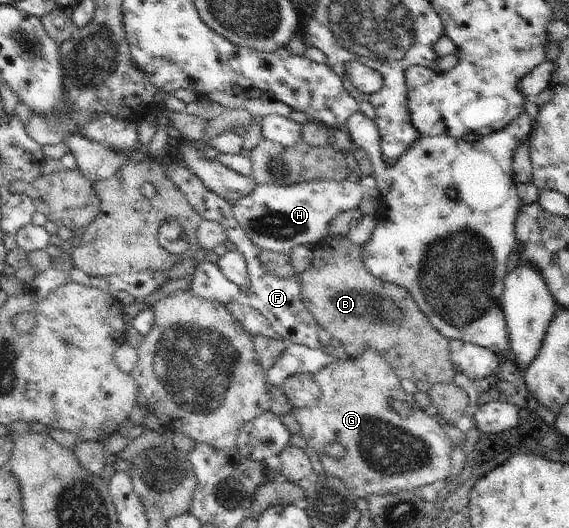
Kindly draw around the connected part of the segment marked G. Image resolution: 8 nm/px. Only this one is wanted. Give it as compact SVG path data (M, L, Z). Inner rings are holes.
M367 347L355 358L336 359L314 374L314 378L320 387L319 399L303 409L293 411L301 426L299 434L319 454L325 474L339 477L343 485L351 490L353 498L394 494L403 490L416 492L425 485L442 486L445 483L452 469L451 451L454 445L451 438L431 414L425 413L413 401L414 398L401 389L399 376L377 351ZM334 442L341 443L345 448L345 455L341 459L335 459L325 451L325 447Z

